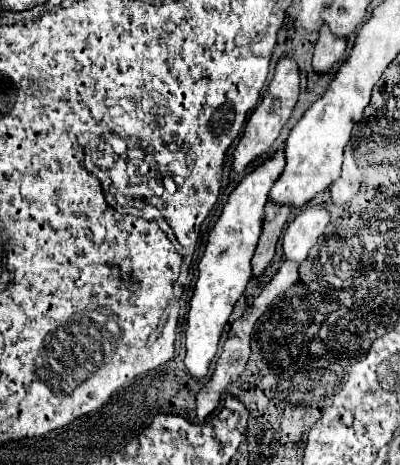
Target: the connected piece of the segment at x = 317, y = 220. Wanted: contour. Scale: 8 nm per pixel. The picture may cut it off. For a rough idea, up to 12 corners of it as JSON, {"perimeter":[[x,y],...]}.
{"perimeter":[[323,203],[307,205],[285,229],[283,251],[301,263],[329,223]]}

